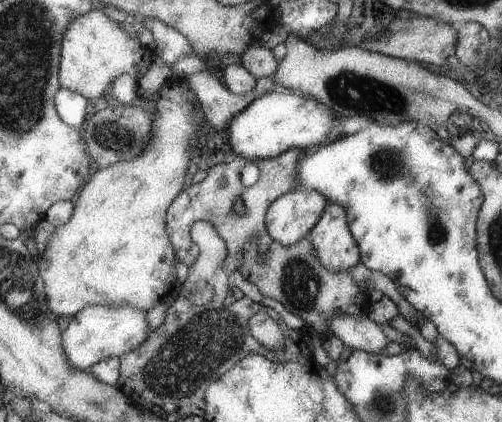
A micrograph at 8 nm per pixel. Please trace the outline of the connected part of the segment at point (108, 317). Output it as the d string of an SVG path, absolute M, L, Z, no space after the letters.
M95 304L85 306L64 331L64 350L68 362L80 370L89 370L103 358L121 357L143 345L150 336L148 312L131 306Z

